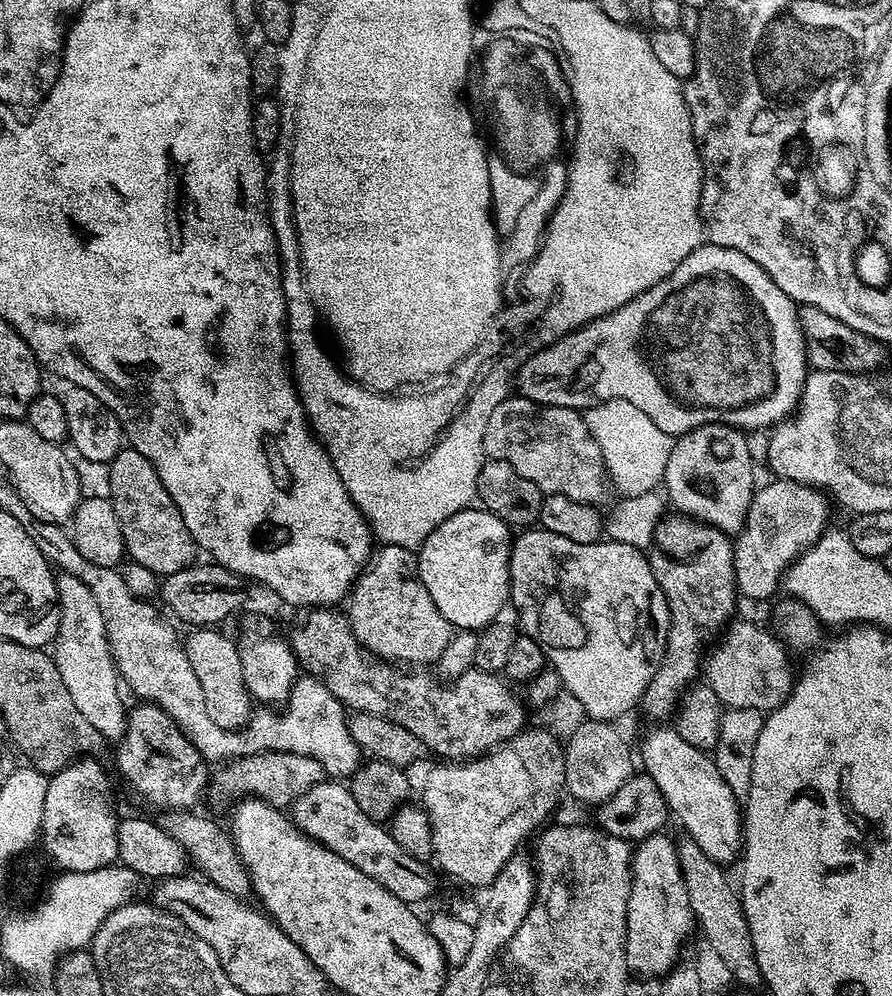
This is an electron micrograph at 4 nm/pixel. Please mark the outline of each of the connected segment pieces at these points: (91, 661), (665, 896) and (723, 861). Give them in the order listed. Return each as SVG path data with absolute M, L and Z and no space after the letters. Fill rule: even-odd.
M65 572L56 576L56 590L60 593L60 625L54 641L58 674L62 674L62 682L66 682L66 690L70 690L70 698L74 698L74 706L82 710L82 718L86 718L105 741L119 742L128 725L129 709L124 708L120 697L122 680L116 671L116 661L112 659L98 598L90 594L86 582Z
M665 834L648 836L632 853L632 885L628 899L626 962L629 973L663 978L680 956L680 943L694 932L694 917L688 901L676 844Z
M675 727L653 728L656 729L644 736L640 756L644 759L643 771L657 783L669 813L680 819L681 826L688 831L685 833L691 840L698 842L698 846L702 846L704 853L715 864L729 866L735 860L737 863L744 838L742 808L722 774L716 769L715 759L690 746L690 742L676 733Z

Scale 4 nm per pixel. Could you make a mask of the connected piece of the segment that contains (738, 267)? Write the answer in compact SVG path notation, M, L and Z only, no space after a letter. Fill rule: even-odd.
M705 242L686 258L682 258L682 262L674 266L674 270L665 280L659 280L654 286L640 292L621 308L606 312L597 320L592 320L589 324L583 324L573 332L568 332L559 340L553 340L551 344L535 349L515 373L514 388L515 391L520 391L517 393L525 400L533 400L538 405L554 408L584 410L605 400L625 400L638 406L638 410L642 410L642 414L646 414L646 418L650 418L654 426L658 426L667 436L679 438L690 430L700 428L703 424L728 424L731 428L741 430L771 429L781 420L786 420L793 415L796 405L800 403L800 392L804 389L805 375L804 335L800 333L797 305L776 285L774 278L758 262L754 262L749 256L734 248L723 248L718 244Z

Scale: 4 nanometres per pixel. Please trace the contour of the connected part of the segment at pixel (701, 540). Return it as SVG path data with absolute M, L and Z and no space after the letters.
M683 514L665 515L656 527L656 539L647 558L673 617L681 616L686 623L704 632L719 633L737 615L733 547L729 533L719 532Z

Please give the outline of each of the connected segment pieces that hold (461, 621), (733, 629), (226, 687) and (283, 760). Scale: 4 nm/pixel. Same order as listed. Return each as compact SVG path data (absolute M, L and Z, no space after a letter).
M469 506L458 514L446 518L424 539L418 548L416 561L420 572L420 581L426 590L430 590L430 598L434 598L434 606L442 610L442 618L450 621L456 630L483 630L497 619L496 616L510 600L510 561L512 561L513 533L509 525L483 506Z
M733 619L723 629L720 645L709 660L707 657L706 682L718 694L721 704L729 709L756 708L767 714L783 704L792 692L794 675L788 665L789 649L769 629L768 633L754 621L740 619Z
M200 626L183 641L184 652L188 656L194 674L198 674L198 682L202 686L202 694L206 702L206 714L220 728L240 730L249 723L253 715L253 697L250 695L247 684L244 683L242 658L240 648L228 636L220 633L216 626Z
M254 752L251 756L235 757L221 768L224 769L211 777L206 789L207 799L216 804L231 805L237 798L244 797L264 800L273 806L288 806L306 794L306 790L324 783L326 779L324 767L314 758L293 752Z

